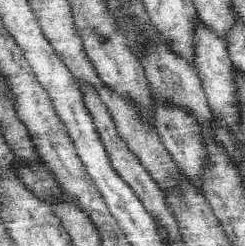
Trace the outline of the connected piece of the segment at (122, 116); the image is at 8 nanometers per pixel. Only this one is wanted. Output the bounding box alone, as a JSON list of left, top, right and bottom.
[100,83,175,184]

